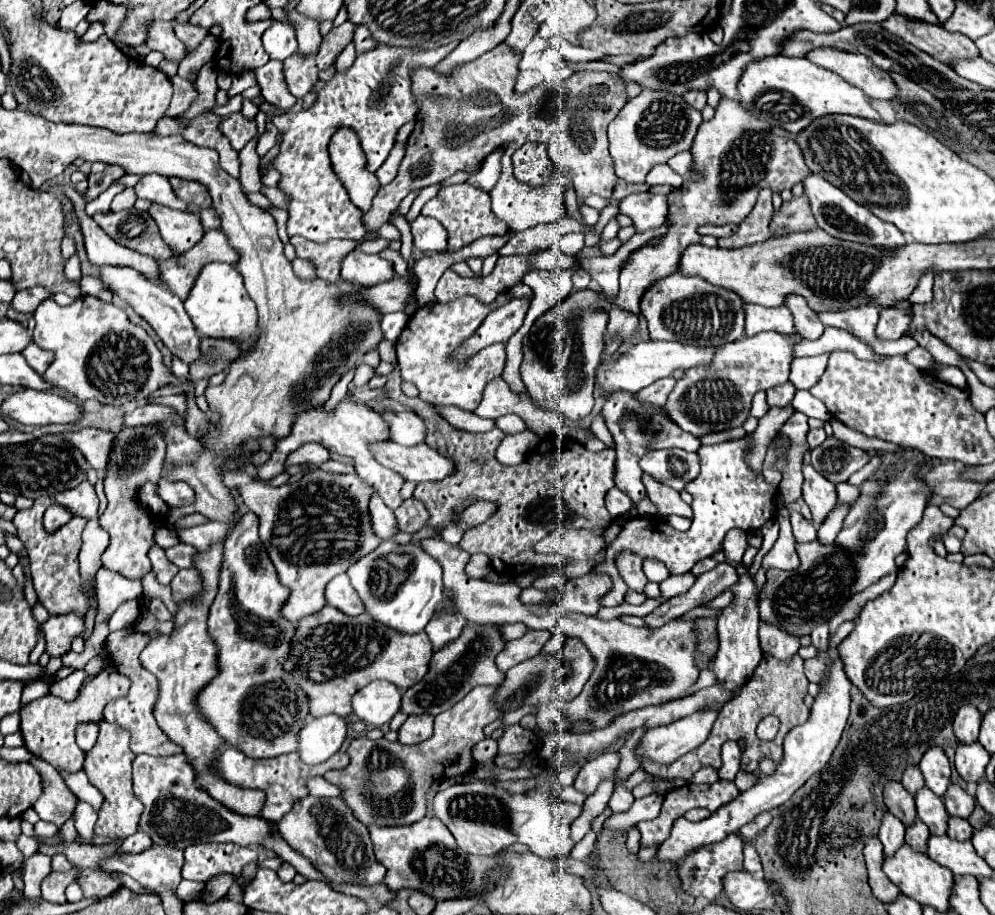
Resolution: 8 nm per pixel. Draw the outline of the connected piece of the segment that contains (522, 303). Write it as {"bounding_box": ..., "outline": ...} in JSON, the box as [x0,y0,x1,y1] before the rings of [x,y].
{"bounding_box":[456,298,530,360],"outline":[[[514,298],[506,306],[500,306],[490,312],[482,326],[476,330],[476,334],[456,352],[456,358],[464,360],[472,352],[476,354],[476,350],[482,350],[484,346],[490,346],[494,342],[506,342],[522,326],[528,308],[530,298]]]}

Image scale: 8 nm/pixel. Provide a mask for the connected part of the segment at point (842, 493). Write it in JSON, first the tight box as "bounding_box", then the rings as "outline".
{"bounding_box":[836,482,860,504],"outline":[[[842,482],[842,484],[836,484],[836,492],[838,492],[838,500],[840,502],[852,504],[854,498],[860,496],[860,486],[854,486],[850,482]]]}

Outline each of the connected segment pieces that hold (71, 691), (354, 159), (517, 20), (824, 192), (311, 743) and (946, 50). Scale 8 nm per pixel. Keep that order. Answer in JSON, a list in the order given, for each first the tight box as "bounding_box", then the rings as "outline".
[{"bounding_box":[50,670,86,700],"outline":[[[74,670],[74,674],[70,674],[66,680],[60,680],[60,682],[54,682],[50,686],[50,694],[62,698],[62,700],[74,700],[78,696],[78,688],[80,684],[84,682],[86,678],[86,670]]]},{"bounding_box":[330,128,380,212],"outline":[[[342,128],[330,140],[330,160],[334,174],[342,180],[350,200],[364,212],[370,208],[380,184],[372,172],[366,170],[366,158],[354,130]]]},{"bounding_box":[506,16,538,52],"outline":[[[514,16],[512,18],[512,32],[508,34],[506,42],[508,46],[512,46],[512,50],[522,52],[526,48],[526,44],[532,40],[532,36],[536,34],[538,28],[524,28],[524,16]]]},{"bounding_box":[804,174,906,246],"outline":[[[810,174],[804,178],[804,194],[810,200],[810,208],[816,218],[816,224],[822,230],[826,230],[830,236],[836,236],[842,240],[852,240],[852,242],[864,242],[870,246],[902,246],[902,244],[906,244],[904,236],[900,234],[900,230],[896,226],[876,218],[870,210],[866,210],[866,206],[854,202],[840,188],[832,186],[830,182],[824,182],[824,178],[820,178],[818,174]]]},{"bounding_box":[298,714,346,764],"outline":[[[328,714],[308,720],[298,734],[298,754],[306,764],[320,764],[338,752],[346,738],[346,720]]]},{"bounding_box":[880,14,978,64],"outline":[[[892,14],[880,22],[886,32],[902,38],[904,42],[928,52],[940,62],[948,64],[954,56],[972,58],[978,56],[976,44],[958,32],[948,32],[942,24],[930,24],[926,20],[908,18],[902,14]]]}]

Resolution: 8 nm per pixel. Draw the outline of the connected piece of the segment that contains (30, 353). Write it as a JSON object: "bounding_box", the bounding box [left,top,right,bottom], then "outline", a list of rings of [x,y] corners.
{"bounding_box":[20,342,52,374],"outline":[[[30,342],[20,354],[26,358],[26,362],[28,362],[38,374],[44,374],[44,370],[46,370],[46,368],[50,366],[50,362],[52,362],[52,354],[48,354],[46,350],[40,350],[34,342]]]}

